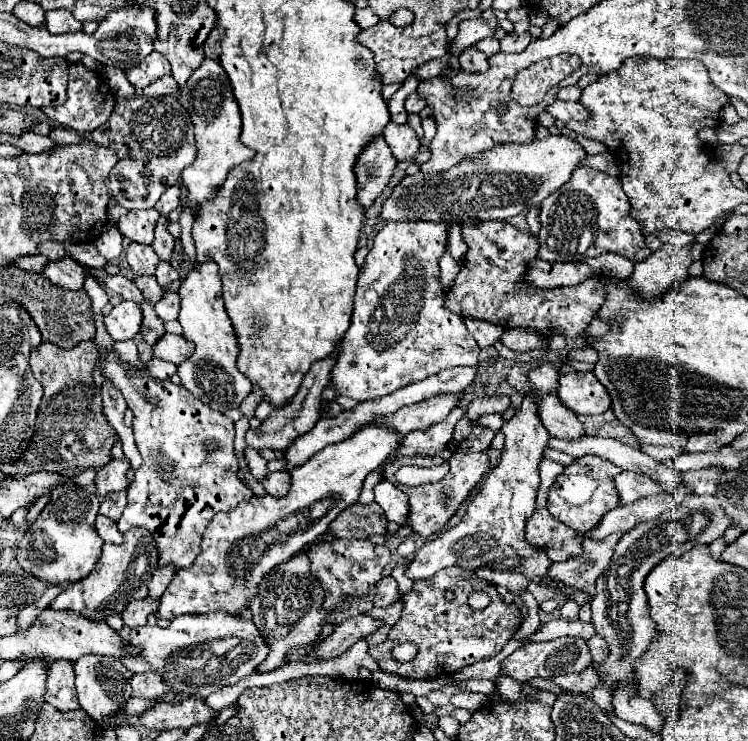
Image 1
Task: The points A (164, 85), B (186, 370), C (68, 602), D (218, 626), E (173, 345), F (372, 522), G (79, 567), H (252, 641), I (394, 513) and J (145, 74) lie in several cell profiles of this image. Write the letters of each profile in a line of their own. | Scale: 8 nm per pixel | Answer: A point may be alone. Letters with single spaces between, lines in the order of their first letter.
A
B
C
D H
E
F
G
I
J

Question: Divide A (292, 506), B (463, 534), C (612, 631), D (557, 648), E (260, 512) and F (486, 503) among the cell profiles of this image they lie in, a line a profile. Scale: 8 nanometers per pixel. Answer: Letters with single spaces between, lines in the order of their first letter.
A E
B F
C
D

